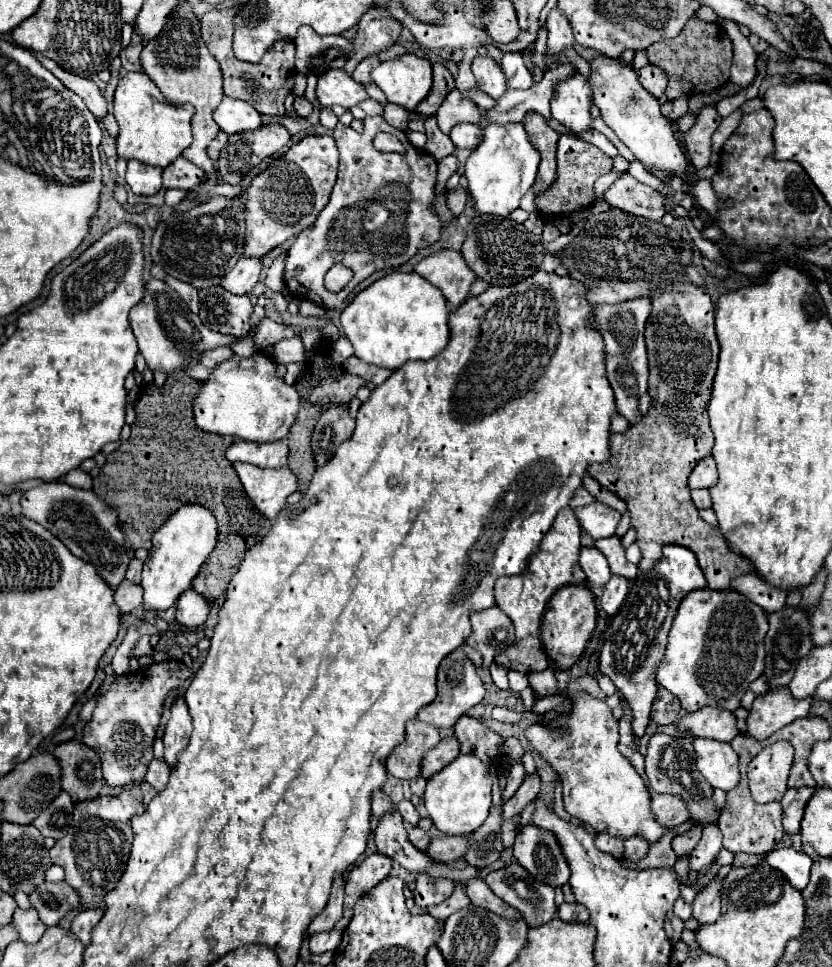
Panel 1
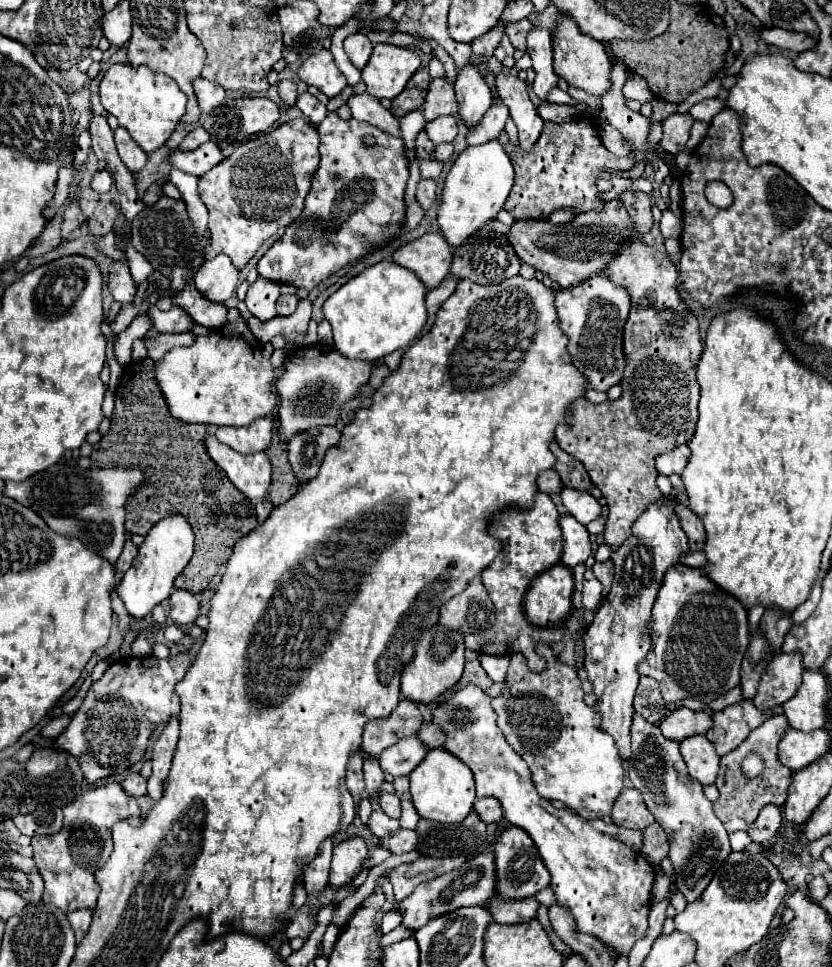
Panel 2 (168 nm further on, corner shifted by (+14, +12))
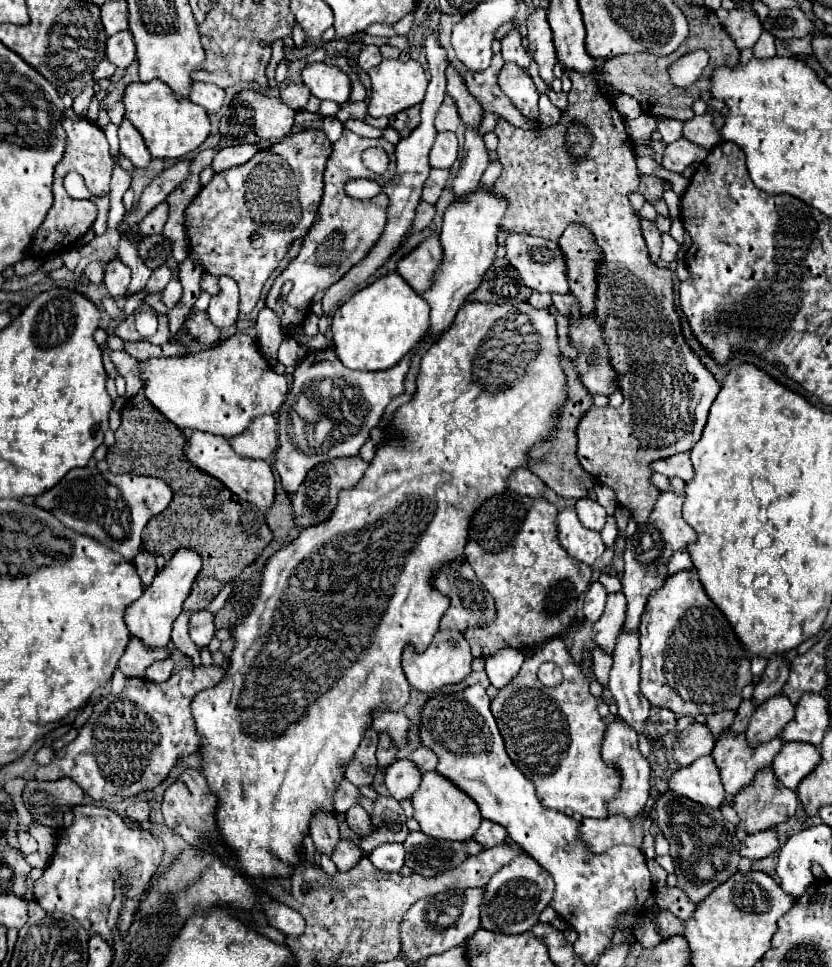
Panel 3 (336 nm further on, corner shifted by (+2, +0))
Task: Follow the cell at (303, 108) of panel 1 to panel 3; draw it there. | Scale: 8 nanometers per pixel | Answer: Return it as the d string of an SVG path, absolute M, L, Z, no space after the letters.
M288 84L288 86L282 86L280 88L280 94L282 94L282 102L288 104L296 112L304 110L306 104L308 104L308 98L310 98L310 91L304 84Z

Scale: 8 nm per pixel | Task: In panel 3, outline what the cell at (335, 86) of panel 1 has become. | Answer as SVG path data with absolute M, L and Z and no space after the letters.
M324 62L308 64L302 70L302 82L320 100L334 100L338 104L344 104L352 94L350 76L338 66L328 66Z

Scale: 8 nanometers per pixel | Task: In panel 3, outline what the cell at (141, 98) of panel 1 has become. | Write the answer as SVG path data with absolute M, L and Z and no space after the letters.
M160 80L152 82L132 82L126 86L122 96L126 118L142 134L146 148L154 158L182 158L194 148L198 148L210 134L210 120L204 108L172 92L168 84Z

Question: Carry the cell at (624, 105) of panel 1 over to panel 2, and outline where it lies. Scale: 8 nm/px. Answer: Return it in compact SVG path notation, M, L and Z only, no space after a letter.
M558 14L556 18L556 30L552 32L552 48L554 48L554 72L564 78L568 84L586 90L588 94L602 98L610 88L610 70L612 60L604 48L604 44L598 44L594 38L584 36L578 32L574 20L570 16Z

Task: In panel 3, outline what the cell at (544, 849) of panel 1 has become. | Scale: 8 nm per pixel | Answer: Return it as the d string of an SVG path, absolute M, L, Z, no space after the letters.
M522 852L522 856L516 856L510 864L506 864L506 868L500 868L486 884L486 898L480 908L482 928L502 934L522 934L538 922L538 916L550 904L552 894L554 882L550 872L538 866L530 854Z

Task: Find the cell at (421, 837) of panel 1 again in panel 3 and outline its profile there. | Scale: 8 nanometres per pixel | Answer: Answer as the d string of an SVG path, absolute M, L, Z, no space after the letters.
M352 806L346 812L346 820L348 820L348 826L360 836L368 836L370 832L374 832L374 828L370 824L370 816L366 814L366 810L362 806Z

